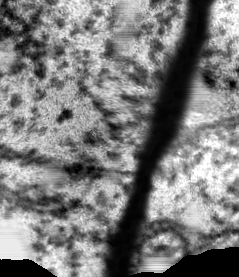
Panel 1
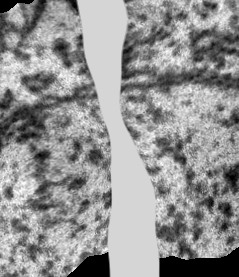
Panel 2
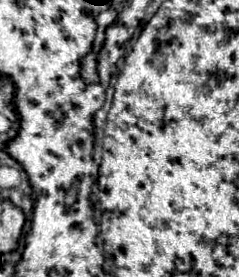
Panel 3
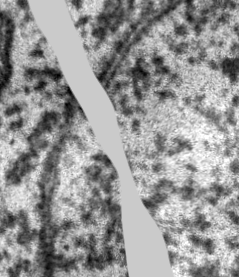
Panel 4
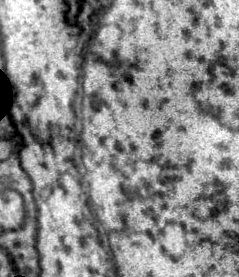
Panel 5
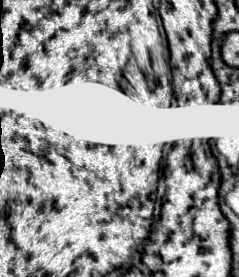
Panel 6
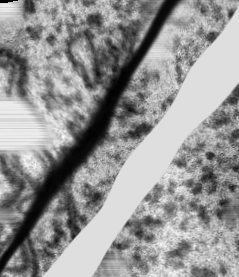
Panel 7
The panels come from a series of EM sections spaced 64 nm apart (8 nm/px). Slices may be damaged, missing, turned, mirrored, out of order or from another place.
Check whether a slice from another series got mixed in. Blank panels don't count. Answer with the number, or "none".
none

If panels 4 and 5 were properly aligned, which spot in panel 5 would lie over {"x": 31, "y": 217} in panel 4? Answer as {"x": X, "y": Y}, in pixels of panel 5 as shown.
{"x": 81, "y": 219}

